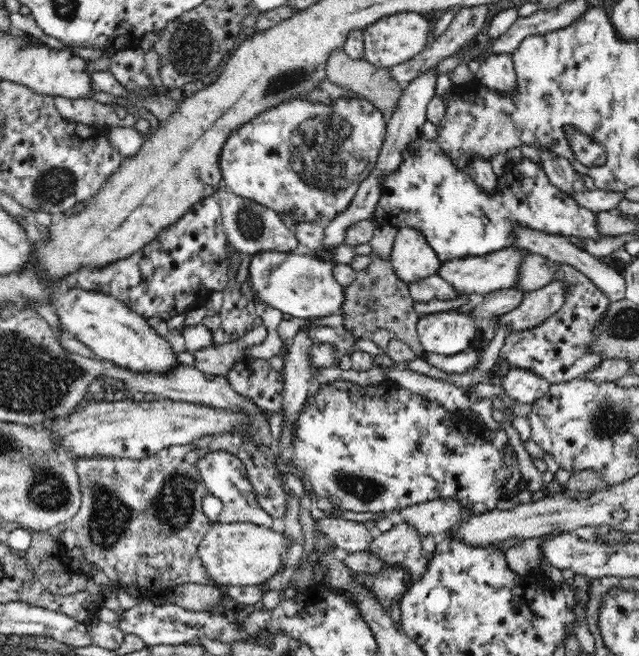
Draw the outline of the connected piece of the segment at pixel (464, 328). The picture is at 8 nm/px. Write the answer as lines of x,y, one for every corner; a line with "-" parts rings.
455,310
421,315
417,330
424,351
446,356
475,345
478,338
473,318

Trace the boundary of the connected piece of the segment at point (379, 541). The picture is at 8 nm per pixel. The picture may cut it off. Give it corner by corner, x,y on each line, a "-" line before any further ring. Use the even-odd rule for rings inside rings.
400,521
393,525
388,532
376,533
366,551
376,555
387,566
401,564
409,572
412,582
416,581
428,568
429,558
422,554
424,538
410,523

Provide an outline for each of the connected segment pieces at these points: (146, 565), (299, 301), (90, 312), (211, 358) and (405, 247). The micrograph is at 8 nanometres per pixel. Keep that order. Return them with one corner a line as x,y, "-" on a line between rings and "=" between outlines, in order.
216,434
196,438
184,446
170,446
158,451
156,455
140,460
126,457
91,456
78,457
75,462
81,492
81,505
69,527
77,535
77,546
83,551
87,563
101,568
111,582
119,588
138,587
144,600
164,588
178,588
186,583
208,585
210,577
198,555
198,546
214,523
202,510
203,500
208,489
200,476
196,462
208,452
224,450
235,453
245,464
248,478
257,503
272,517
284,518
286,495
280,481
276,479
276,469
270,457
258,449
254,441
238,434
=
266,251
252,255
248,266
248,283
255,298
292,317
314,320
341,314
344,287
336,281
333,262
312,255
=
56,282
52,286
49,302
54,304
61,326
69,337
83,342
94,352
96,358
110,361
136,373
168,372
180,364
176,361
176,355
166,337
158,335
146,319
114,296
107,296
102,292
89,292
79,287
68,288
64,292
61,282
=
268,323
255,327
237,341
231,341
219,346
210,346
195,350
195,367
204,374
212,376
226,376
227,372
242,357
242,352
250,346
260,344
269,331
=
406,226
397,229
394,246
388,257
394,273
406,285
418,283
428,276
439,275
440,259
417,230

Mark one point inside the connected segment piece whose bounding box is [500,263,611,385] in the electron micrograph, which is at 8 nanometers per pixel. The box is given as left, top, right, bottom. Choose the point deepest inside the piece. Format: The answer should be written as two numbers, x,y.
557,351

